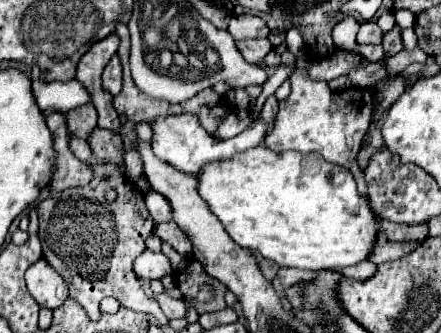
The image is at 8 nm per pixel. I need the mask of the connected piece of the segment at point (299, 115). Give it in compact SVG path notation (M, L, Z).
M290 75L292 93L288 99L280 101L280 111L276 115L276 127L266 137L266 147L272 151L300 151L300 153L320 153L326 161L338 163L354 173L358 191L366 197L366 183L362 179L362 169L356 165L356 153L360 149L362 137L366 135L372 113L376 105L374 87L350 87L346 91L332 91L328 83L316 83L308 75Z

